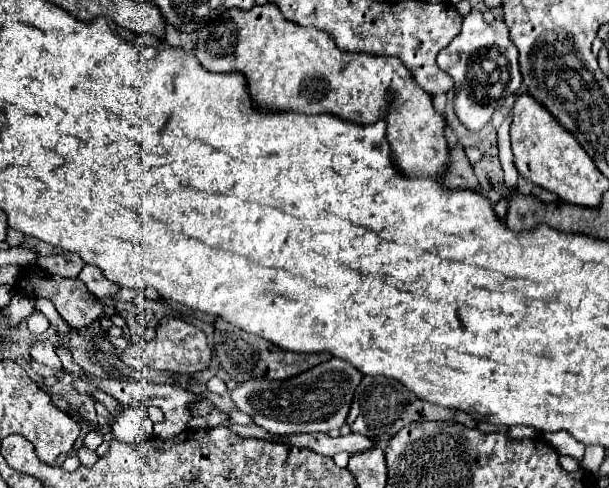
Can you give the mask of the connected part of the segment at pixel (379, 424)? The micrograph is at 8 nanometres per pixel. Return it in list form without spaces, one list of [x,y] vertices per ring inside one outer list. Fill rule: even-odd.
[[[364,377],[362,383],[356,389],[352,409],[348,413],[348,425],[354,433],[360,433],[364,437],[370,437],[374,443],[384,443],[390,437],[394,437],[402,427],[414,421],[456,421],[466,427],[476,427],[478,423],[458,409],[446,409],[438,405],[430,405],[414,393],[410,393],[400,381],[388,379],[388,377]]]

